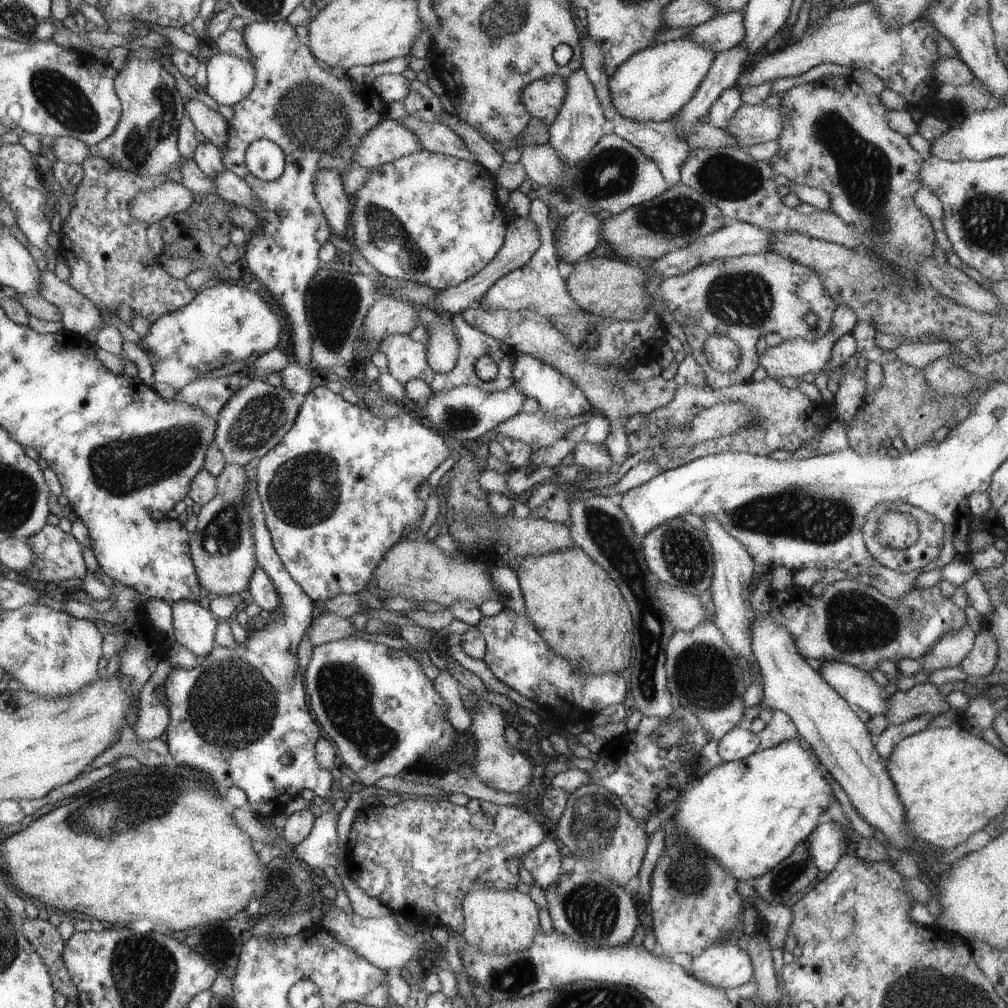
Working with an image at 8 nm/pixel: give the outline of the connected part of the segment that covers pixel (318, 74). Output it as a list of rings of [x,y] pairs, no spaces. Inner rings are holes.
[[[287,19],[275,23],[248,23],[241,30],[245,45],[251,52],[251,63],[255,70],[255,83],[250,94],[244,100],[233,106],[234,117],[228,121],[228,140],[225,146],[227,153],[224,166],[236,176],[243,178],[252,189],[253,195],[259,202],[259,207],[253,210],[260,228],[253,230],[247,243],[242,249],[241,262],[252,273],[253,283],[268,290],[268,294],[288,313],[290,324],[289,340],[291,342],[291,359],[298,365],[310,370],[317,370],[311,357],[312,339],[306,320],[305,292],[313,274],[323,263],[318,257],[318,250],[329,241],[331,226],[323,215],[314,194],[314,177],[316,171],[322,167],[335,168],[339,175],[356,168],[353,162],[353,152],[360,139],[384,116],[386,103],[379,98],[372,85],[355,82],[346,74],[336,78],[318,65],[318,59],[310,52],[306,39],[296,36],[294,26]],[[268,139],[276,143],[285,156],[285,169],[273,181],[263,181],[252,174],[245,163],[247,148],[255,140]],[[279,206],[288,209],[284,218],[275,215]]]

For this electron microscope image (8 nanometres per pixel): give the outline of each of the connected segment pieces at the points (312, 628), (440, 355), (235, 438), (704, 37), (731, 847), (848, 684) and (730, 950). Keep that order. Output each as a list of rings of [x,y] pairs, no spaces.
[[[324,613],[312,619],[310,626],[305,630],[305,635],[310,640],[310,644],[315,647],[355,635],[357,632],[348,619],[334,613]]]
[[[416,305],[419,320],[425,325],[428,334],[426,360],[432,370],[439,373],[450,372],[457,366],[459,357],[458,337],[454,332],[451,318],[443,317],[432,309]]]
[[[250,380],[233,393],[217,414],[213,442],[232,465],[246,466],[254,458],[263,458],[278,446],[291,430],[299,408],[292,400],[292,393],[283,386],[275,387],[264,380]]]
[[[738,11],[714,15],[710,20],[695,26],[684,38],[714,54],[727,51],[745,38],[743,14]]]
[[[802,740],[782,741],[742,760],[723,762],[709,770],[692,788],[677,793],[676,812],[665,823],[666,838],[681,835],[689,839],[737,881],[750,882],[772,870],[796,848],[797,843],[810,838],[816,825],[825,819],[823,815],[828,805],[836,799],[824,778],[821,763],[806,750],[807,747]]]
[[[824,661],[818,672],[852,707],[866,710],[871,717],[887,713],[887,700],[891,694],[875,681],[875,674],[838,661]]]
[[[718,943],[708,945],[699,955],[692,957],[687,971],[703,983],[728,991],[747,983],[753,976],[754,967],[750,955],[741,944]]]

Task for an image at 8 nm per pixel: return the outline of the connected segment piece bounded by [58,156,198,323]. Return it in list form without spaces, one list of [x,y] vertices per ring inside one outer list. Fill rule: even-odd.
[[[92,156],[81,165],[84,178],[76,189],[76,204],[59,234],[58,254],[63,256],[71,270],[68,283],[94,304],[100,304],[117,316],[114,304],[121,302],[135,313],[143,314],[151,323],[162,315],[186,307],[198,292],[156,262],[157,258],[146,244],[147,226],[129,211],[129,202],[143,188],[161,187],[167,180],[166,175],[140,176],[115,167],[109,160]]]

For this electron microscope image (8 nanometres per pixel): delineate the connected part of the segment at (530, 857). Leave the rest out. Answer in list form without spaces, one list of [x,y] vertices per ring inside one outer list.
[[[548,837],[540,846],[527,852],[521,860],[521,866],[531,872],[534,884],[544,891],[554,886],[562,874],[560,867],[562,855],[557,847],[558,843],[554,837]]]

